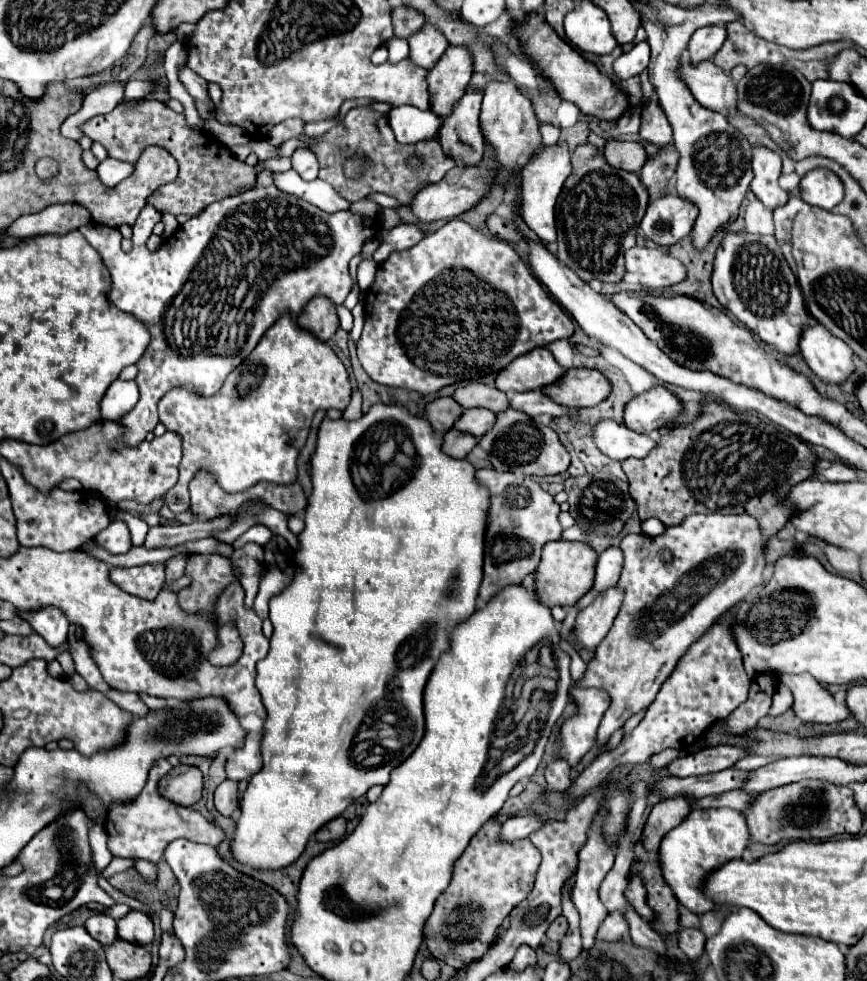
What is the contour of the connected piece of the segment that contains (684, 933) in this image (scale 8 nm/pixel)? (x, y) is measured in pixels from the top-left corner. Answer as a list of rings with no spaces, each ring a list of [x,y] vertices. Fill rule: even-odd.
[[[680,929],[678,943],[680,943],[680,949],[686,953],[688,959],[698,959],[704,955],[706,937],[700,929]]]

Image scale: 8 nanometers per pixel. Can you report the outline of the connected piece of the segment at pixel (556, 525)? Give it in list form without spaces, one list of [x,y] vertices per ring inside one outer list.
[[[478,469],[476,477],[492,495],[490,523],[486,529],[484,581],[480,585],[480,601],[488,601],[488,597],[498,593],[504,585],[520,583],[528,573],[532,573],[540,563],[542,547],[548,541],[560,541],[564,529],[558,521],[560,505],[536,481],[526,481],[522,475],[514,475],[510,471],[500,473],[496,469]]]

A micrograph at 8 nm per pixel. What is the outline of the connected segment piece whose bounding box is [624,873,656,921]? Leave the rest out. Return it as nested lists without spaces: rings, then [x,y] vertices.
[[[632,873],[630,879],[628,879],[628,887],[624,891],[624,897],[626,901],[630,903],[630,907],[644,919],[644,921],[654,921],[656,919],[656,913],[648,907],[646,903],[646,887],[640,879],[638,873]]]

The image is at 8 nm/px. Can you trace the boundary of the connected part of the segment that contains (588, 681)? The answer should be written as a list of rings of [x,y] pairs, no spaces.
[[[706,513],[690,515],[682,525],[668,527],[660,537],[648,537],[644,533],[626,535],[620,541],[620,549],[624,551],[624,569],[618,587],[626,591],[624,603],[612,629],[596,647],[596,657],[588,663],[584,677],[574,683],[576,687],[604,689],[612,697],[612,703],[602,717],[602,725],[598,727],[598,745],[604,745],[628,717],[654,701],[660,685],[672,675],[680,657],[722,613],[744,601],[752,589],[764,583],[762,571],[766,567],[768,541],[764,541],[760,525],[752,515]]]

